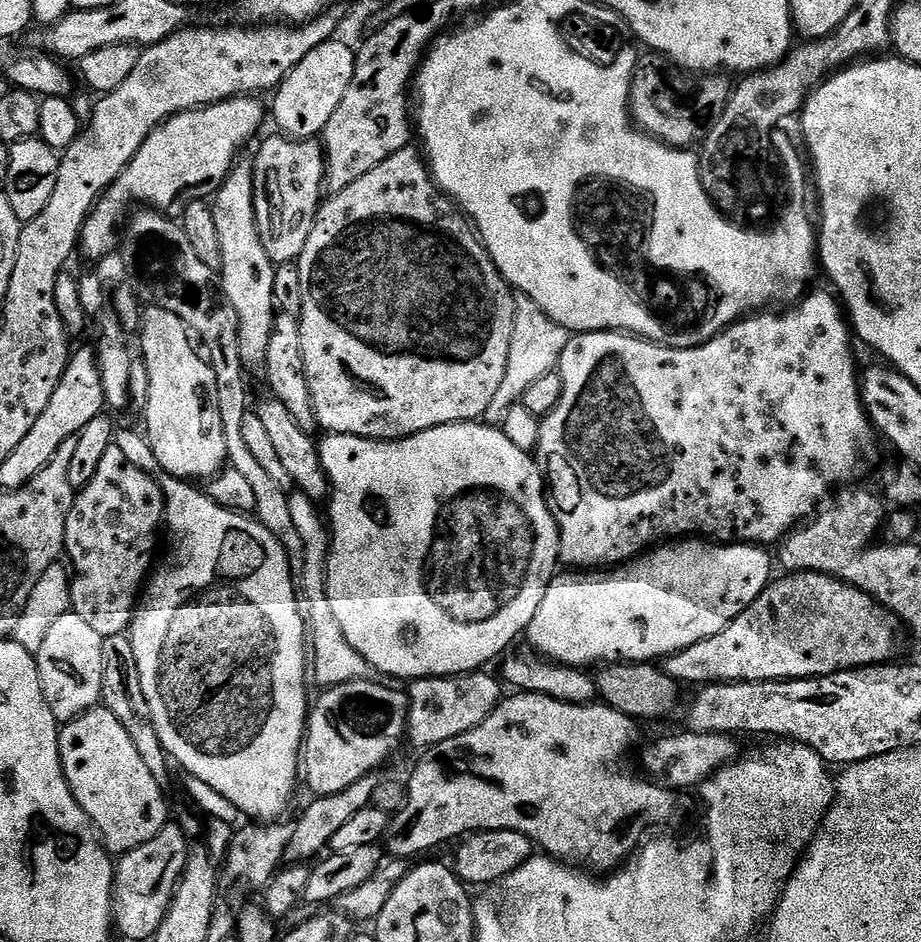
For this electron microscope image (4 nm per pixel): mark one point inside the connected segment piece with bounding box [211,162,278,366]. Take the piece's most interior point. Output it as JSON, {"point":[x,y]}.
{"point":[246,274]}

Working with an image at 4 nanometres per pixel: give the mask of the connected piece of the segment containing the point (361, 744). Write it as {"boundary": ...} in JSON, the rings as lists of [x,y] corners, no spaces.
{"boundary":[[[375,679],[371,680],[359,680],[358,682],[346,682],[345,684],[339,684],[333,688],[325,688],[319,694],[320,697],[315,697],[314,703],[311,705],[310,711],[306,716],[306,739],[302,745],[302,776],[308,779],[308,784],[313,788],[315,795],[317,797],[330,796],[338,794],[339,791],[346,790],[347,787],[358,782],[366,775],[375,773],[380,770],[380,767],[395,754],[400,748],[400,736],[405,735],[406,729],[408,727],[408,706],[403,695],[400,696],[392,688],[387,688],[384,684],[376,684]]]}

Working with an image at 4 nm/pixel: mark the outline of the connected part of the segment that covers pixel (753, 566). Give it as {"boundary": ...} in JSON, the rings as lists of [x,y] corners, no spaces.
{"boundary":[[[680,538],[675,542],[664,542],[659,546],[653,547],[651,550],[639,555],[634,560],[627,561],[619,566],[613,567],[611,570],[572,570],[569,571],[569,576],[563,576],[563,574],[557,574],[553,576],[552,581],[550,582],[550,586],[546,590],[546,594],[542,598],[542,603],[538,605],[538,611],[534,613],[534,618],[530,622],[530,626],[528,627],[526,633],[526,640],[529,640],[532,643],[531,651],[533,653],[539,654],[546,661],[551,661],[553,664],[560,664],[570,668],[578,668],[583,670],[591,669],[591,664],[596,664],[595,666],[605,666],[610,664],[618,664],[621,662],[631,662],[633,664],[643,665],[645,663],[644,660],[656,660],[659,661],[661,658],[667,658],[672,655],[674,652],[681,652],[684,648],[689,648],[690,646],[694,646],[698,642],[702,642],[706,638],[710,638],[714,634],[718,634],[723,630],[726,625],[731,622],[734,618],[738,618],[738,614],[742,614],[753,602],[764,593],[765,588],[768,587],[770,581],[773,579],[774,573],[772,573],[772,564],[774,568],[774,560],[767,556],[765,549],[763,547],[754,545],[754,544],[745,544],[743,542],[705,542],[700,538]]]}

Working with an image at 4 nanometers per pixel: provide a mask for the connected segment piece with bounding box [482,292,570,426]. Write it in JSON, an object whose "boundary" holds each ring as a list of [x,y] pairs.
{"boundary":[[[525,292],[515,293],[514,306],[514,334],[510,334],[510,358],[506,358],[506,375],[482,417],[483,423],[493,426],[503,425],[508,409],[523,401],[526,390],[530,390],[538,378],[557,371],[570,339],[569,329],[550,319]]]}

